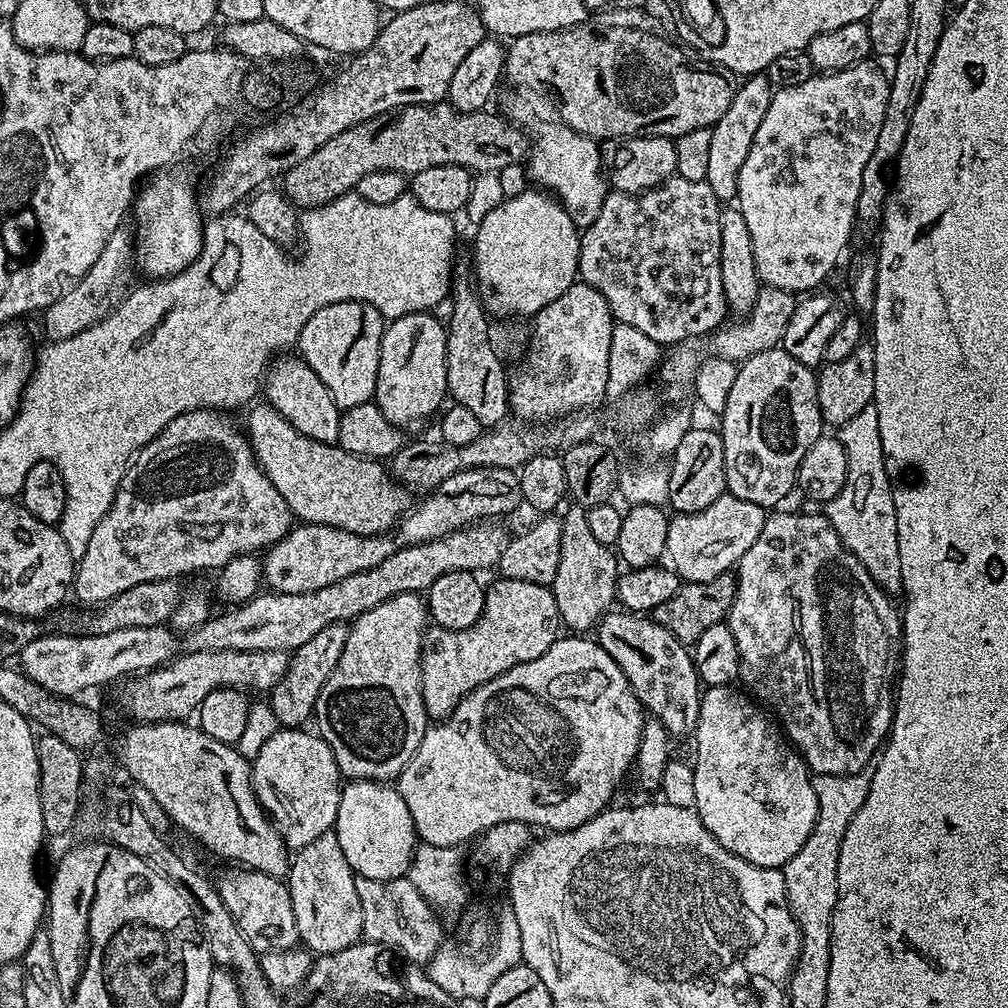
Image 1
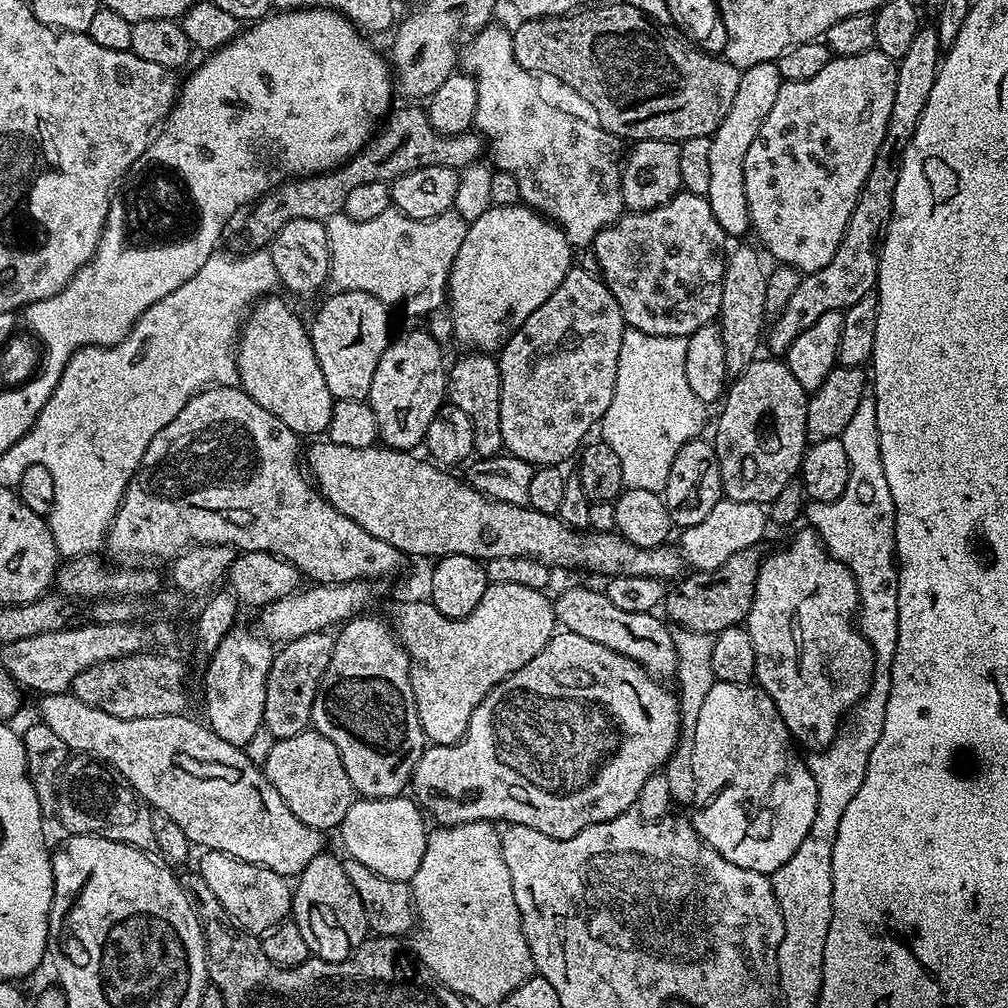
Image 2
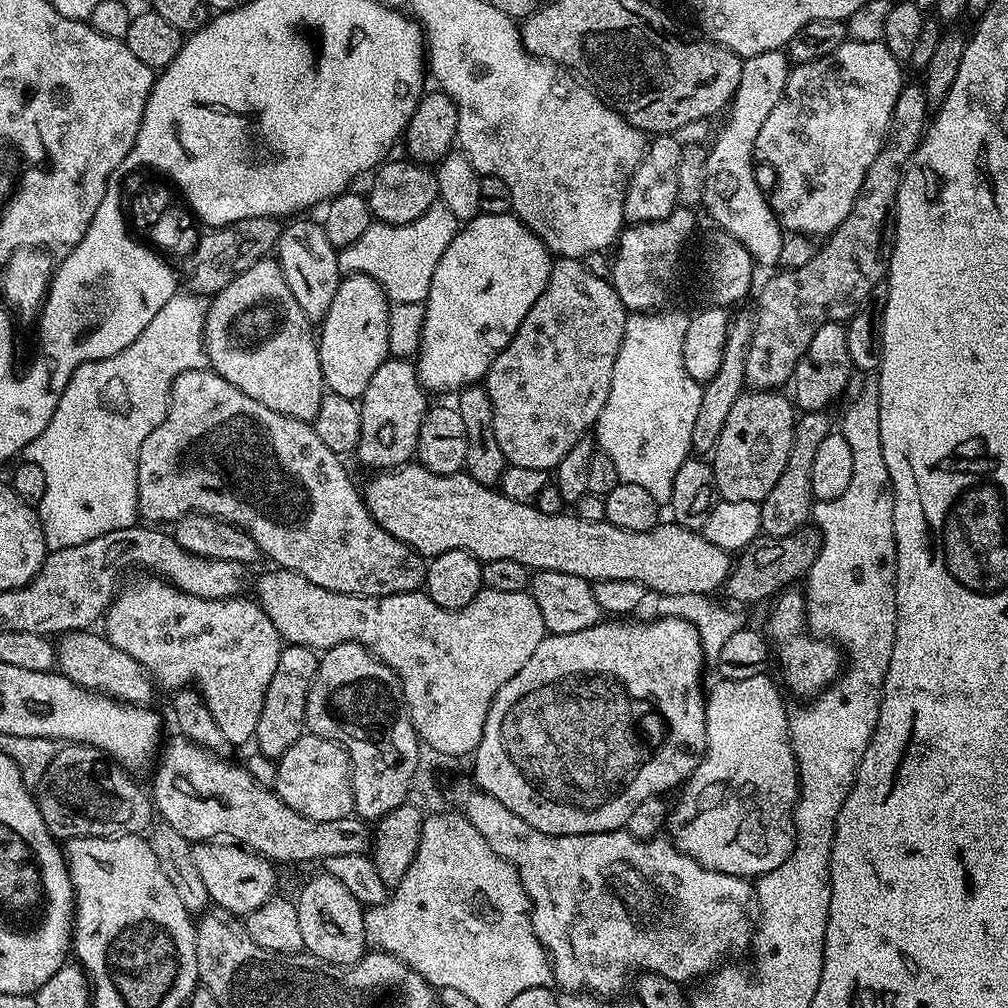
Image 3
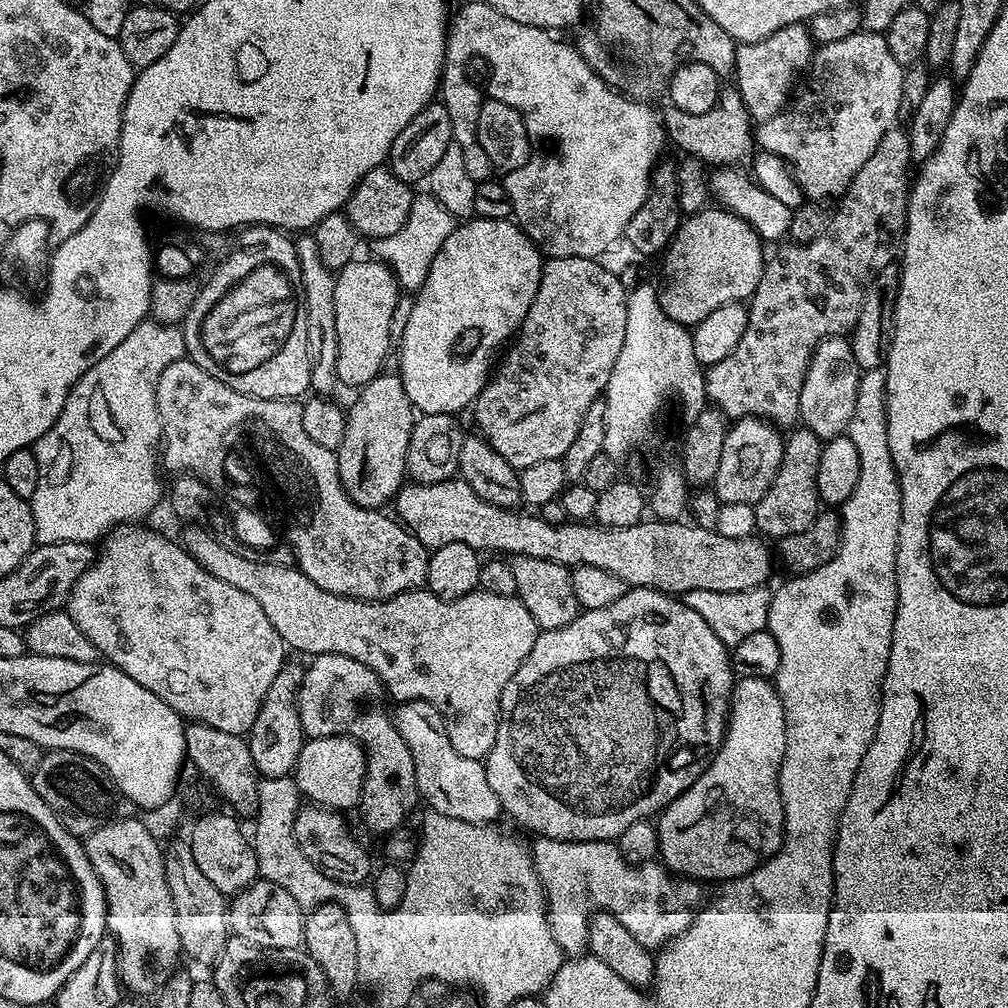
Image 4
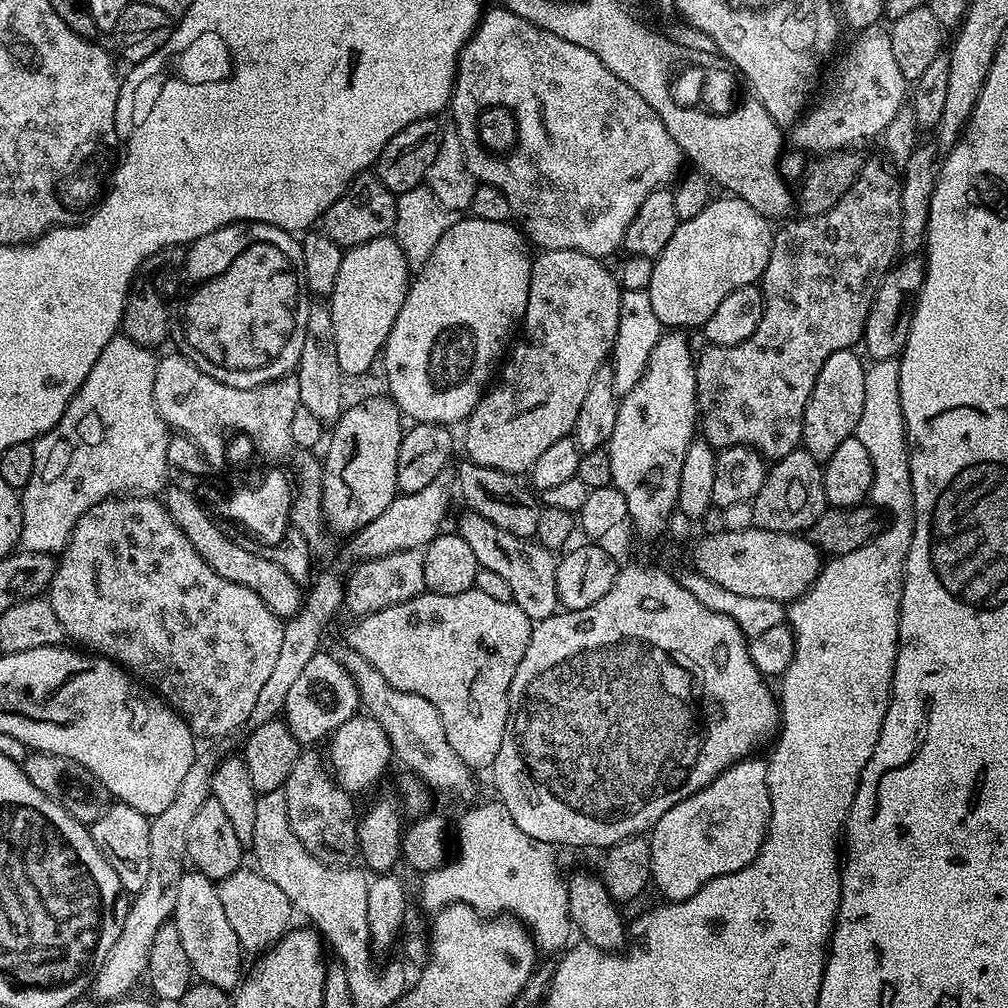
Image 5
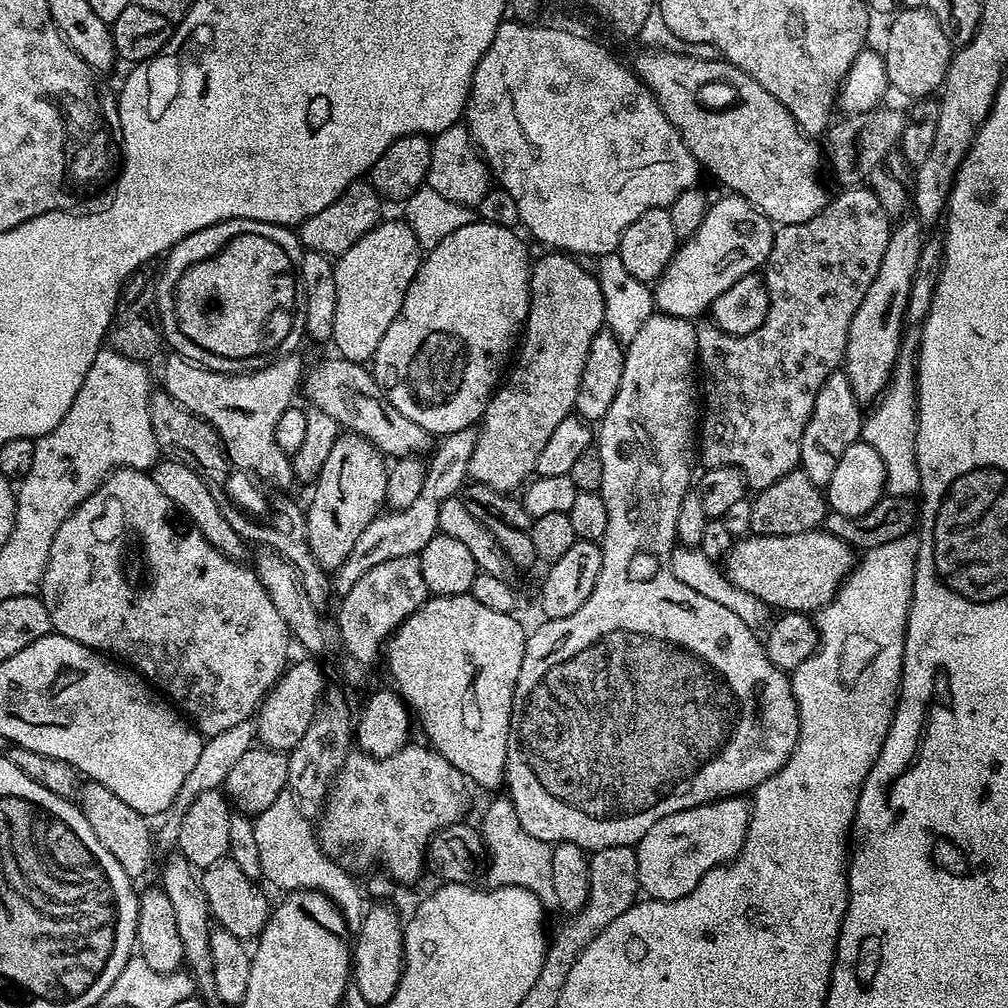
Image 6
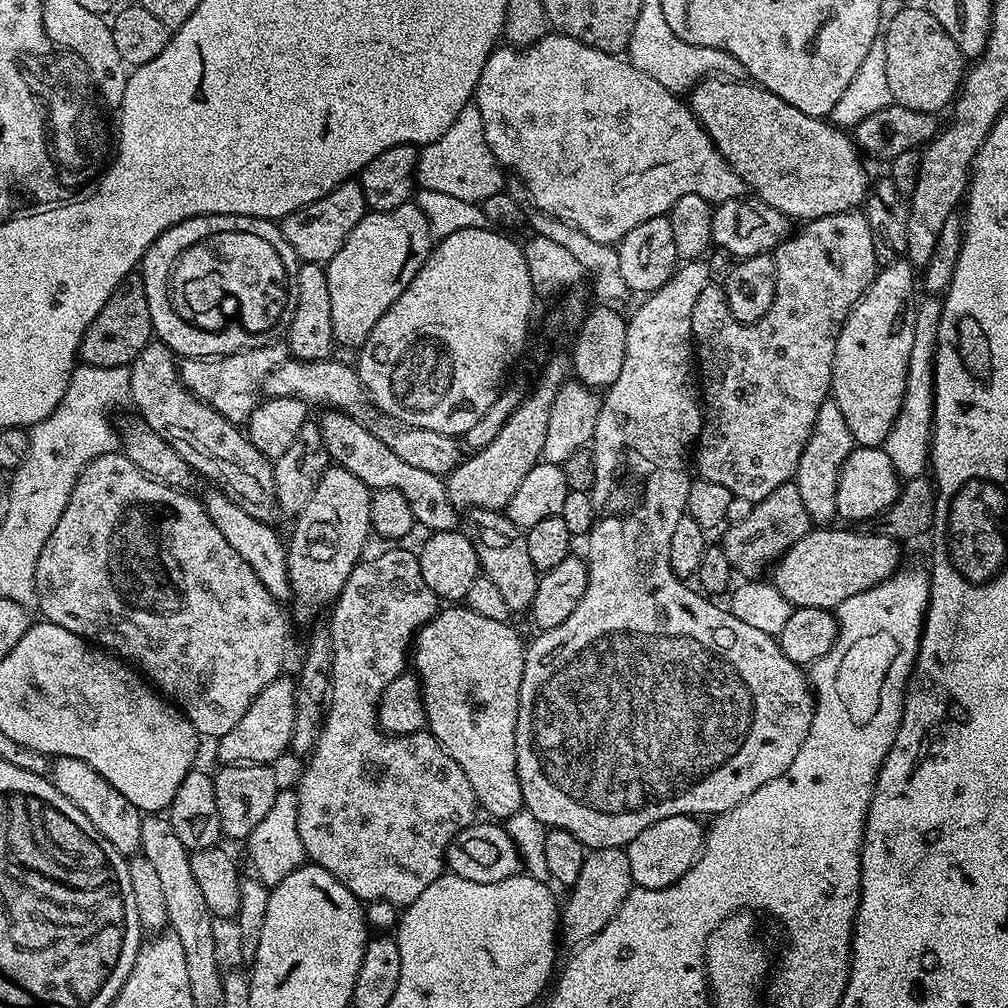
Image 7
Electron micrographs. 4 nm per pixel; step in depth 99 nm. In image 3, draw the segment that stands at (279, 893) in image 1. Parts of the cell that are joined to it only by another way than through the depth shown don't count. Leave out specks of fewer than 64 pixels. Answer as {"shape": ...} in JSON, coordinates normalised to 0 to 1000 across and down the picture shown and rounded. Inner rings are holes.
{"shape":[[[194,835],[190,837],[190,843],[197,870],[204,879],[207,894],[213,900],[223,901],[233,909],[245,911],[252,903],[256,903],[256,899],[269,893],[275,884],[271,854],[257,845],[233,835]]]}

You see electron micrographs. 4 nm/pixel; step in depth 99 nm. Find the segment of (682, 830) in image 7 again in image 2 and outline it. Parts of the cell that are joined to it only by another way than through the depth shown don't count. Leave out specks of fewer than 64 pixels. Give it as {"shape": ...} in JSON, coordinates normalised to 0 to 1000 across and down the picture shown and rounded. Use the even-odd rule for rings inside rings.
{"shape":[[[719,675],[708,678],[693,705],[688,731],[688,792],[685,813],[691,827],[720,855],[765,867],[773,863],[796,839],[796,831],[808,815],[812,804],[812,780],[802,763],[802,754],[794,751],[791,739],[776,716],[766,693],[749,678],[729,679]]]}

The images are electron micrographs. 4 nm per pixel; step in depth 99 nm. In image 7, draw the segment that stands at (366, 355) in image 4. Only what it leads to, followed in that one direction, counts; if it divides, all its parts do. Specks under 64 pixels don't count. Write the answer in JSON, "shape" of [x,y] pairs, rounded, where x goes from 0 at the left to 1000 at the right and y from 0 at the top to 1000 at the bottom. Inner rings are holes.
{"shape":[[[406,200],[386,210],[362,210],[359,220],[347,228],[347,236],[339,240],[339,248],[323,263],[325,287],[327,288],[327,315],[331,323],[331,338],[334,342],[342,341],[349,347],[356,346],[363,339],[367,327],[375,323],[375,315],[387,308],[387,304],[407,284],[411,272],[419,268],[423,256],[431,245],[431,235],[419,212],[416,201]]]}

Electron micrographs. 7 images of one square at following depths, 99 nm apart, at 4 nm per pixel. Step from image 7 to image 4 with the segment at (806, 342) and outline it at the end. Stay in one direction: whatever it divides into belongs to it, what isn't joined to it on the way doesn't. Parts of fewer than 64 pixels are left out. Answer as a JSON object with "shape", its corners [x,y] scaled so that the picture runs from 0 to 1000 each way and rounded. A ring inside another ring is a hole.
{"shape":[[[893,125],[881,127],[879,133],[875,133],[875,141],[871,141],[871,149],[867,149],[867,153],[863,153],[863,157],[859,157],[858,163],[855,164],[855,169],[851,169],[851,173],[847,173],[843,185],[837,189],[837,193],[832,195],[830,202],[833,203],[830,204],[829,211],[827,209],[824,211],[821,227],[812,236],[808,236],[808,240],[800,240],[799,242],[782,240],[774,244],[779,244],[779,246],[774,246],[767,254],[765,251],[761,255],[756,276],[752,280],[752,284],[748,288],[748,292],[745,294],[744,301],[742,302],[740,331],[736,331],[736,339],[732,339],[732,343],[728,343],[728,347],[724,351],[720,351],[720,355],[716,355],[716,359],[708,359],[701,362],[698,369],[698,391],[701,400],[713,407],[723,418],[729,419],[738,413],[752,413],[761,417],[763,421],[773,423],[778,427],[785,426],[793,418],[796,379],[800,379],[800,367],[804,363],[808,347],[813,342],[814,337],[823,335],[824,333],[840,334],[844,330],[851,319],[851,315],[855,312],[855,300],[857,299],[857,293],[861,290],[862,284],[865,283],[865,277],[880,262],[886,261],[887,255],[890,253],[891,239],[896,235],[897,223],[901,220],[901,192],[903,189],[901,163],[903,164],[904,159],[905,150],[903,149],[903,137],[900,130]]]}

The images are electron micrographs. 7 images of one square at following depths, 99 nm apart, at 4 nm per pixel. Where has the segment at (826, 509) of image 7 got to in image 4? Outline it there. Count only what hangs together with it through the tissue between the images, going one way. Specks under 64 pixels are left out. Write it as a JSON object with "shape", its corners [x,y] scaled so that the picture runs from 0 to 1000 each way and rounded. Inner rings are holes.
{"shape":[[[824,333],[813,338],[800,367],[800,379],[796,379],[793,420],[812,431],[814,438],[840,430],[843,415],[847,412],[847,399],[851,399],[853,371],[851,359],[847,359],[844,336]]]}

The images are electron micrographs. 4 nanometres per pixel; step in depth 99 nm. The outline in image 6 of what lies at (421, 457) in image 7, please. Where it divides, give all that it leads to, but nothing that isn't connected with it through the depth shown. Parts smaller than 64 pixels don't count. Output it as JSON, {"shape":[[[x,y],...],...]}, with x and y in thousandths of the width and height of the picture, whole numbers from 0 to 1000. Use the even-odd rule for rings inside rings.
{"shape":[[[340,355],[332,356],[319,358],[311,369],[309,366],[301,374],[300,389],[306,392],[305,400],[309,404],[327,411],[327,415],[331,415],[338,426],[363,435],[385,454],[421,450],[421,447],[424,449],[430,443],[430,430],[415,423],[415,419],[407,419],[403,411],[391,407],[391,403],[382,395],[380,385],[361,361]]]}

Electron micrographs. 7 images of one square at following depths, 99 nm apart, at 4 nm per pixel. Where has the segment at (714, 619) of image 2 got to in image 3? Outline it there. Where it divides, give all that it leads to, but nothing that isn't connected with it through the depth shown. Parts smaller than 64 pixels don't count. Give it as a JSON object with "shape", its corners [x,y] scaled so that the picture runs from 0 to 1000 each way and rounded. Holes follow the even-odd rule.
{"shape":[[[799,522],[779,532],[755,531],[734,545],[716,580],[716,587],[734,599],[750,599],[761,591],[769,592],[787,580],[784,578],[788,575],[794,577],[801,572],[814,546],[813,525],[809,522]]]}

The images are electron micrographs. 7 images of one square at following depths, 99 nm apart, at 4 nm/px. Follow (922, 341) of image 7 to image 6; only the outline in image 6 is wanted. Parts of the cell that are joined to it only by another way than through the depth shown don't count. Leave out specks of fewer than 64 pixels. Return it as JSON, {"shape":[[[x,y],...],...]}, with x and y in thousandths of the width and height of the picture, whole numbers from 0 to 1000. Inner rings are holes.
{"shape":[[[901,321],[899,328],[893,335],[893,353],[889,356],[889,362],[885,368],[885,373],[881,376],[881,384],[873,390],[871,396],[868,398],[865,410],[858,412],[855,417],[855,424],[853,426],[853,436],[858,437],[863,442],[867,442],[867,446],[871,446],[871,451],[875,453],[875,458],[879,462],[879,478],[877,479],[878,489],[882,492],[900,492],[902,494],[908,493],[913,487],[913,467],[911,466],[911,454],[909,453],[909,353],[913,350],[913,321]]]}

